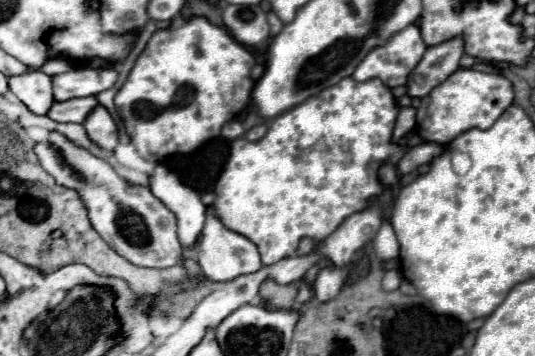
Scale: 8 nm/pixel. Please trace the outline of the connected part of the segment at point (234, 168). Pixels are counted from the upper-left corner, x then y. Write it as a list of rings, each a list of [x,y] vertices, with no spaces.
[[[346,78],[324,88],[318,96],[310,96],[310,100],[272,118],[268,134],[262,140],[248,142],[246,138],[236,138],[232,142],[230,158],[214,188],[216,200],[212,208],[216,216],[226,228],[246,236],[258,246],[264,266],[294,256],[298,242],[304,236],[314,242],[324,240],[346,216],[362,210],[370,198],[382,198],[386,206],[384,218],[390,218],[392,192],[380,181],[378,166],[386,160],[398,164],[404,154],[404,150],[390,140],[396,114],[396,100],[378,78],[366,82]]]

